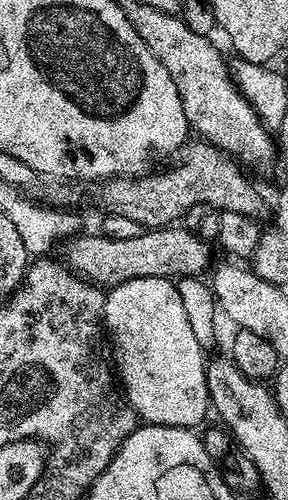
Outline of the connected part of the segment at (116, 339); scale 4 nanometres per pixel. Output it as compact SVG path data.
M135 278L111 287L104 299L104 325L107 337L116 345L114 370L118 375L122 393L134 408L137 419L149 426L182 426L196 428L196 425L210 414L208 397L208 371L206 369L205 347L194 340L190 320L182 308L182 296L178 296L176 282L171 278Z

